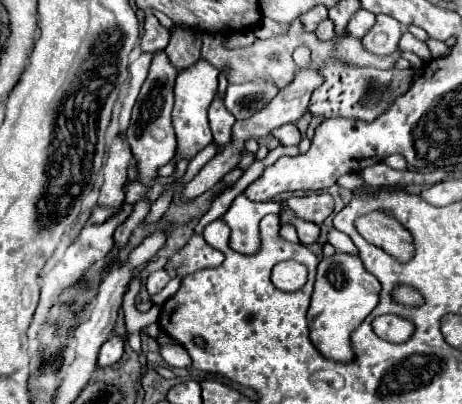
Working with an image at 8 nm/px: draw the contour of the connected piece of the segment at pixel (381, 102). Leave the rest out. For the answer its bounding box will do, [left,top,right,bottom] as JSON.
[308,60,418,120]

